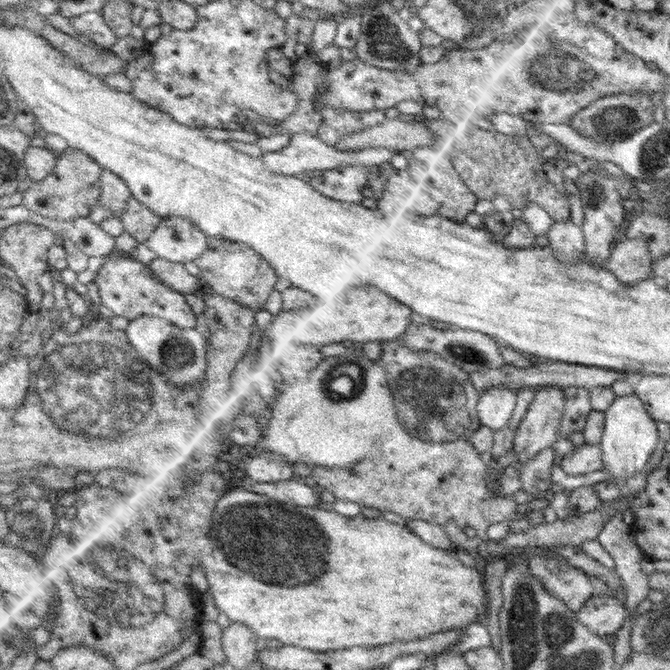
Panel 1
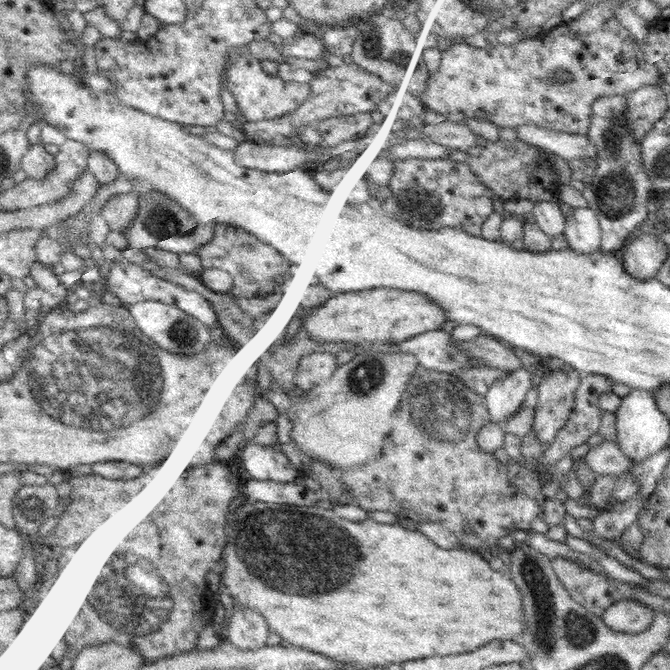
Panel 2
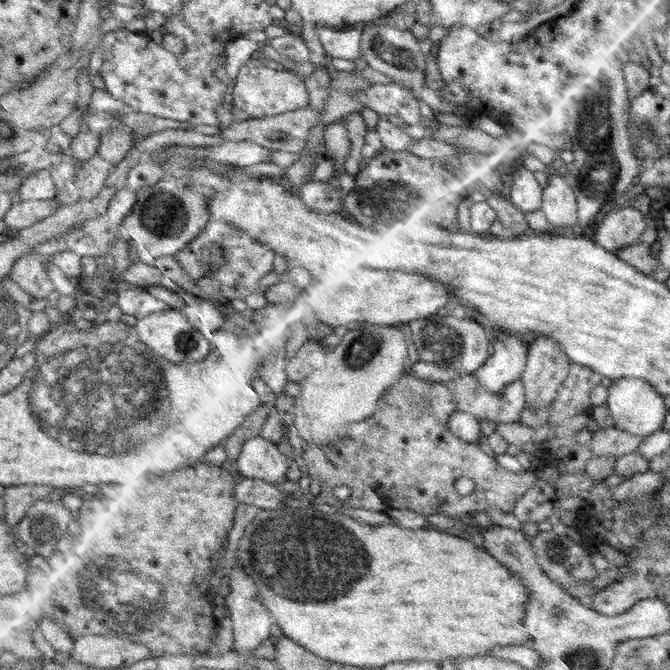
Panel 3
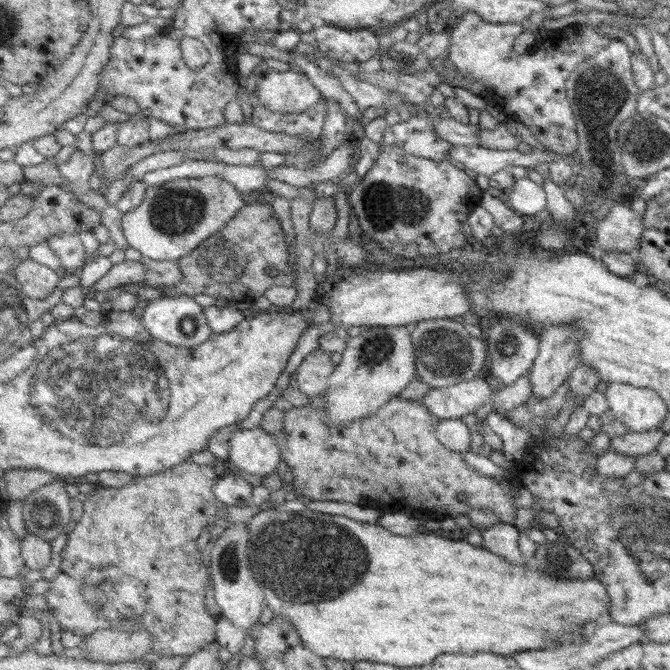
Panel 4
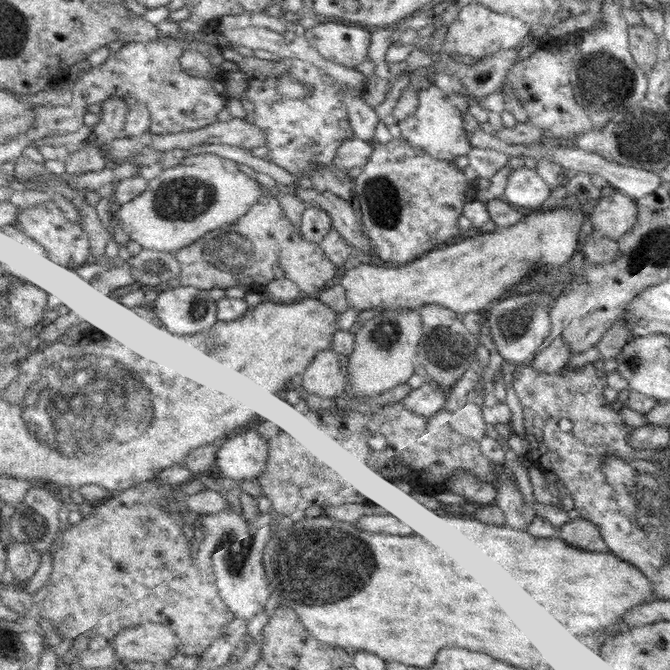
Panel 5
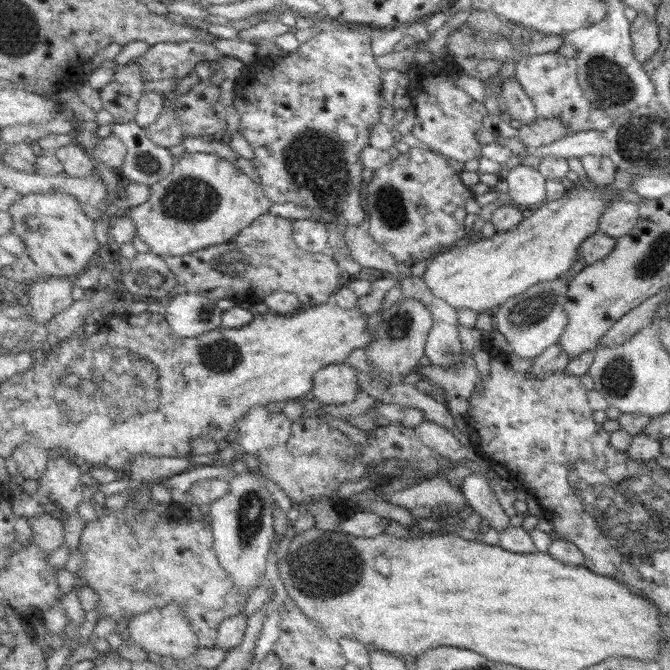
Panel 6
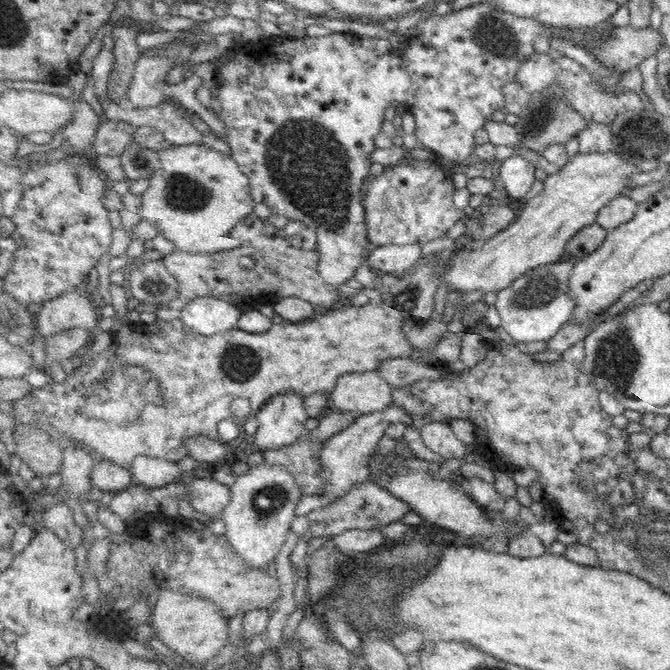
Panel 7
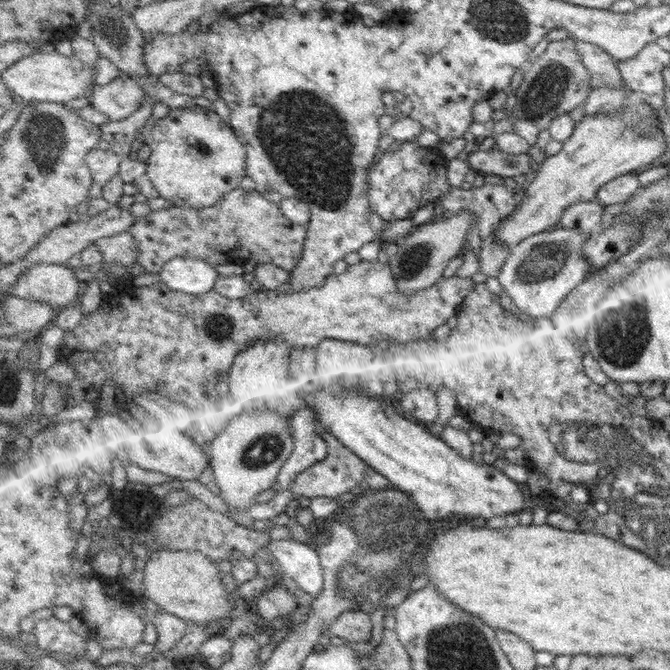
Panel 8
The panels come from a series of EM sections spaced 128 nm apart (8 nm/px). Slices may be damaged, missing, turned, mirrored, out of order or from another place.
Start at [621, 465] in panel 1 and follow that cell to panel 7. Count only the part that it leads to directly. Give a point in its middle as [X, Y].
[633, 360]

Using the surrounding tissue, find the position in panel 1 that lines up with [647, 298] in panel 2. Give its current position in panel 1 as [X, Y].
[632, 291]

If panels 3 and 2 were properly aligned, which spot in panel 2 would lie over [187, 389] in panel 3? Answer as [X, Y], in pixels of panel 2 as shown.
[185, 371]

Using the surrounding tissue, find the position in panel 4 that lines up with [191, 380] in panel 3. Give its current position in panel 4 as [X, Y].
[189, 370]

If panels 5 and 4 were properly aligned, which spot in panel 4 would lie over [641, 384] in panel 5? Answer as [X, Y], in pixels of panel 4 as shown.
[620, 405]

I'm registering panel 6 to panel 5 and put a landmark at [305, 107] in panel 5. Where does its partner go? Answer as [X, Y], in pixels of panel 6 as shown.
[307, 110]

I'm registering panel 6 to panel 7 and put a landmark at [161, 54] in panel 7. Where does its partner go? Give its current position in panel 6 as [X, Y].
[170, 58]

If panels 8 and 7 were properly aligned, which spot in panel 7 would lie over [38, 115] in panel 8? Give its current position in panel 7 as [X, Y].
[42, 150]

